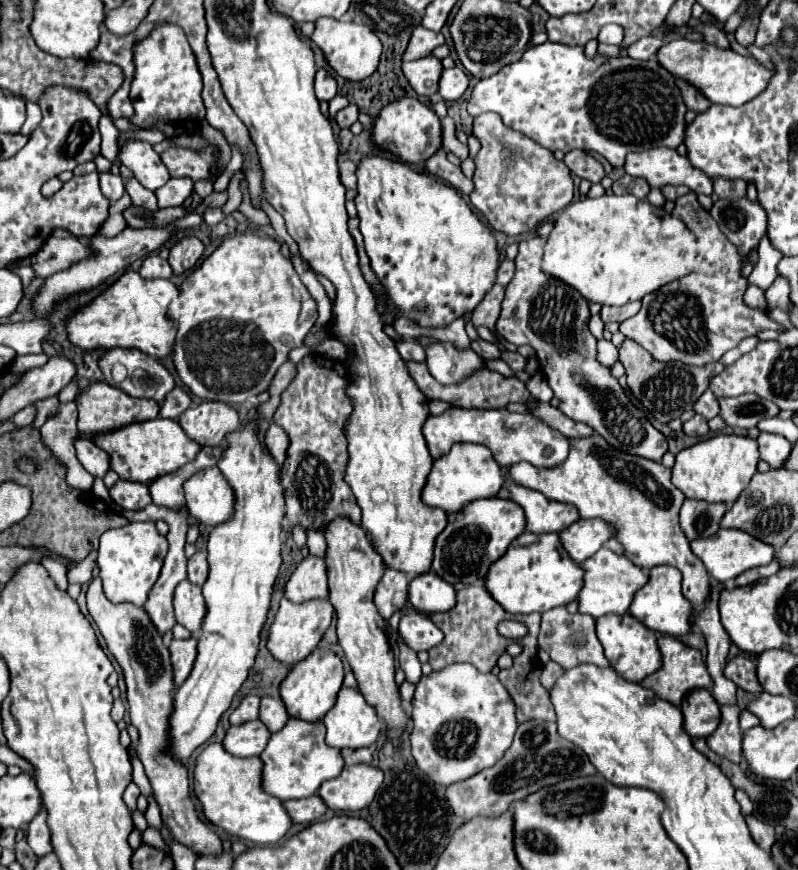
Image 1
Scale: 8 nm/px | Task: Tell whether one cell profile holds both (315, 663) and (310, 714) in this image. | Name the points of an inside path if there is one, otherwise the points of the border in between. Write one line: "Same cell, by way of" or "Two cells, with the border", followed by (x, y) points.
Same cell, by way of (317, 691)

